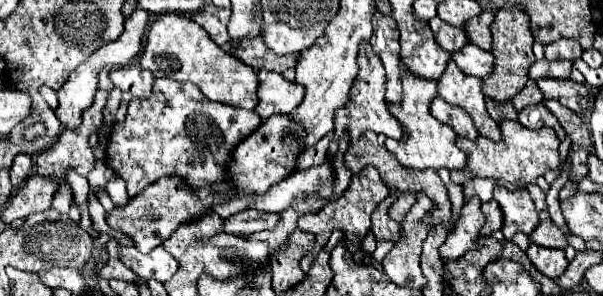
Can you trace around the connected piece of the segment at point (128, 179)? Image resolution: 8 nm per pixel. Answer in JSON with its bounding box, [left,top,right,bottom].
[107,79,261,198]

